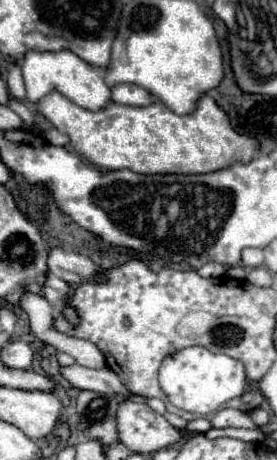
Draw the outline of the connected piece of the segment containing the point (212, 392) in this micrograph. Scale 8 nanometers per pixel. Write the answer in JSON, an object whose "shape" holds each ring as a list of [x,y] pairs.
{"shape":[[[203,346],[181,348],[179,352],[167,356],[159,368],[159,384],[173,406],[203,416],[215,412],[221,404],[241,396],[247,390],[243,364],[225,354],[209,352]]]}

